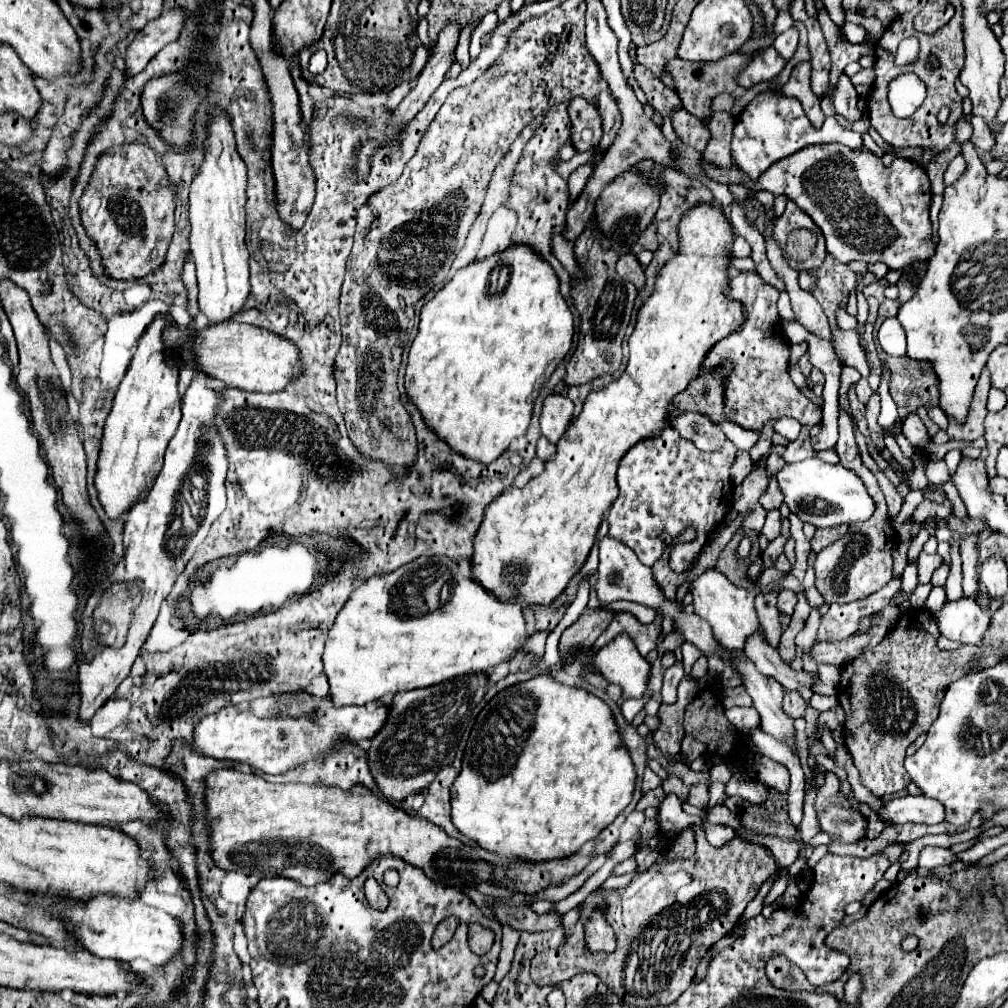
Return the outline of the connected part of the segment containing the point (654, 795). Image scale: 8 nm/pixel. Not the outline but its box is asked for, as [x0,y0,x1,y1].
[635,788,665,812]

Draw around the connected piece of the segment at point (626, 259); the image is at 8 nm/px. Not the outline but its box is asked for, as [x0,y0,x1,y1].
[617,252,645,288]

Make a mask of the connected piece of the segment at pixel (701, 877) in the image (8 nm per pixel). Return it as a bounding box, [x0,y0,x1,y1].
[533,826,775,1006]

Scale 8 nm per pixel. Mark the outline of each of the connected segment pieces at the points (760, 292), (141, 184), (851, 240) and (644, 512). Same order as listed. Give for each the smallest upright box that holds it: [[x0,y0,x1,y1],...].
[[705,272,821,430],[81,144,175,280],[703,144,935,270],[609,426,737,566]]

